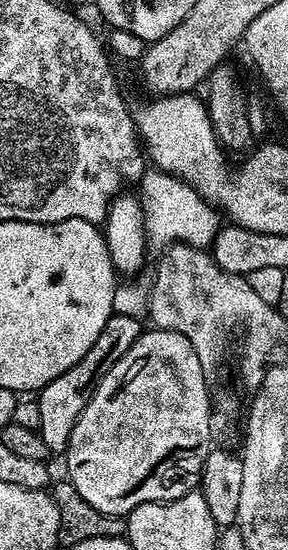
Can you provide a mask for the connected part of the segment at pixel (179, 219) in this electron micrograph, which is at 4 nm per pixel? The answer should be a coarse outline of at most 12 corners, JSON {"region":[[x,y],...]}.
{"region":[[147,169],[139,198],[150,248],[208,248],[218,208]]}

